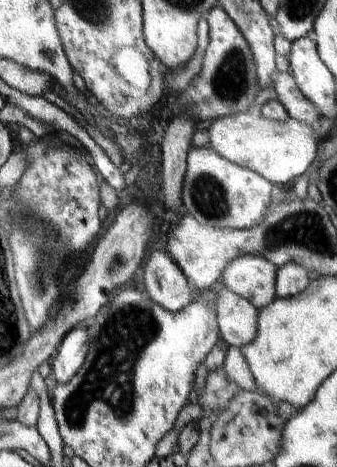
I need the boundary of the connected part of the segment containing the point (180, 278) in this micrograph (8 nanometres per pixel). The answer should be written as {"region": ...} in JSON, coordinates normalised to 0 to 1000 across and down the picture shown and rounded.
{"region":[[[451,537],[424,561],[430,627],[499,668],[534,668],[567,642],[555,595],[493,537]]]}

